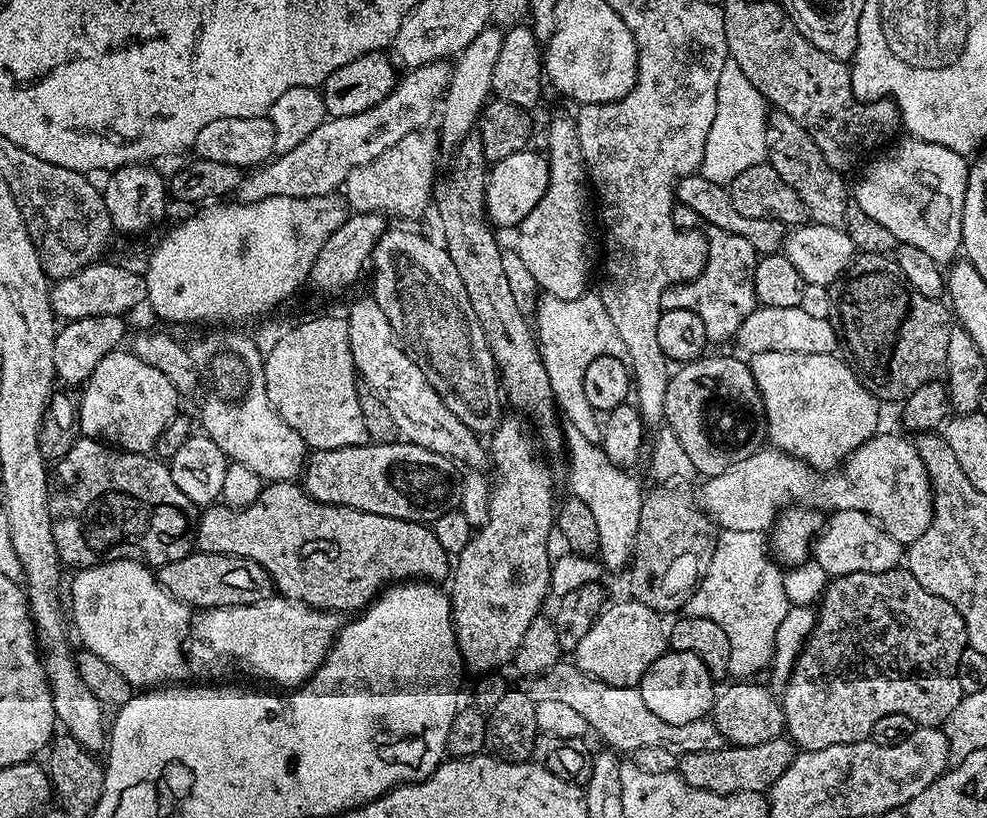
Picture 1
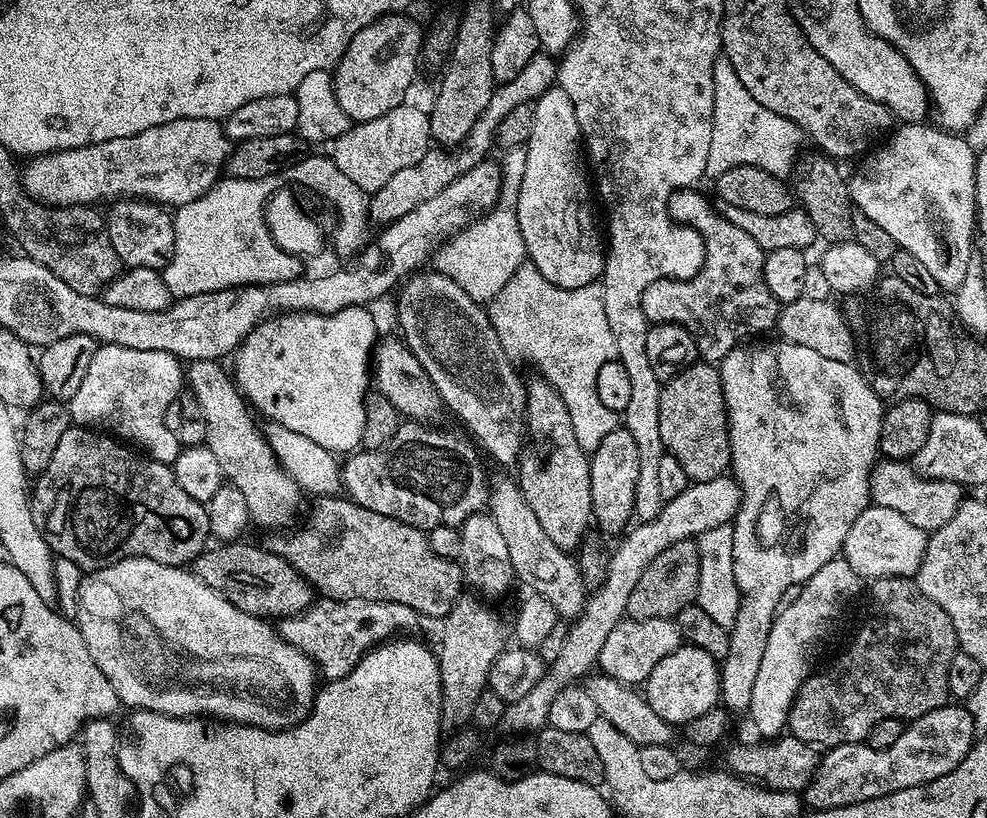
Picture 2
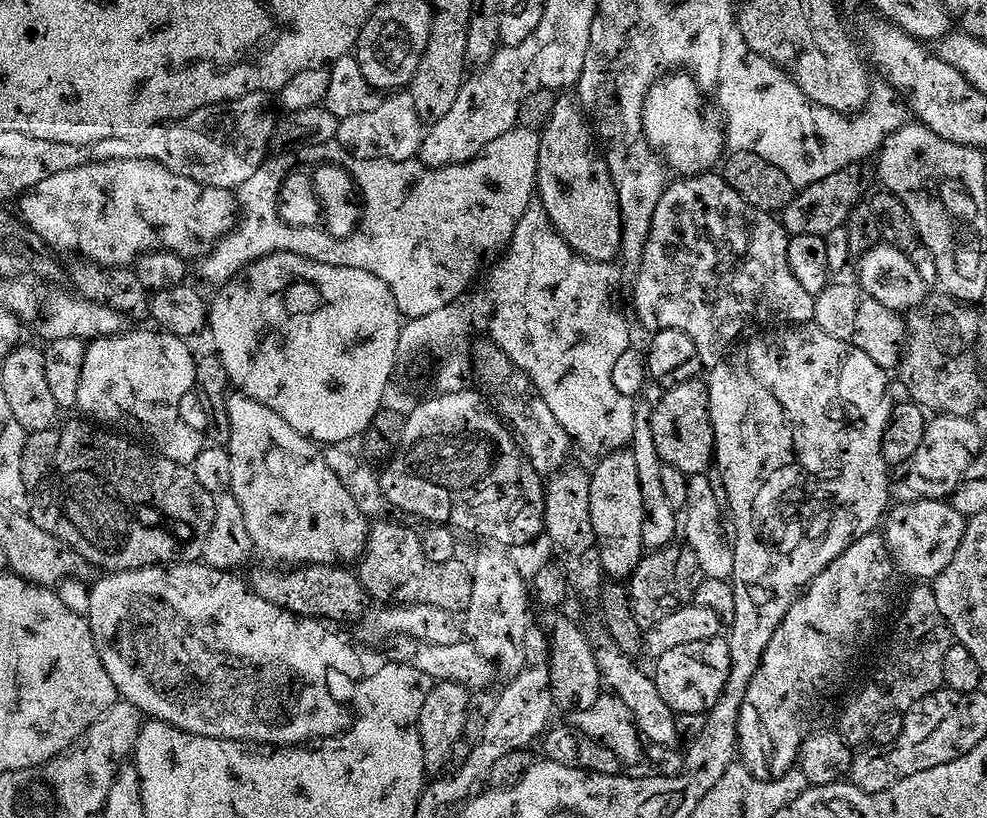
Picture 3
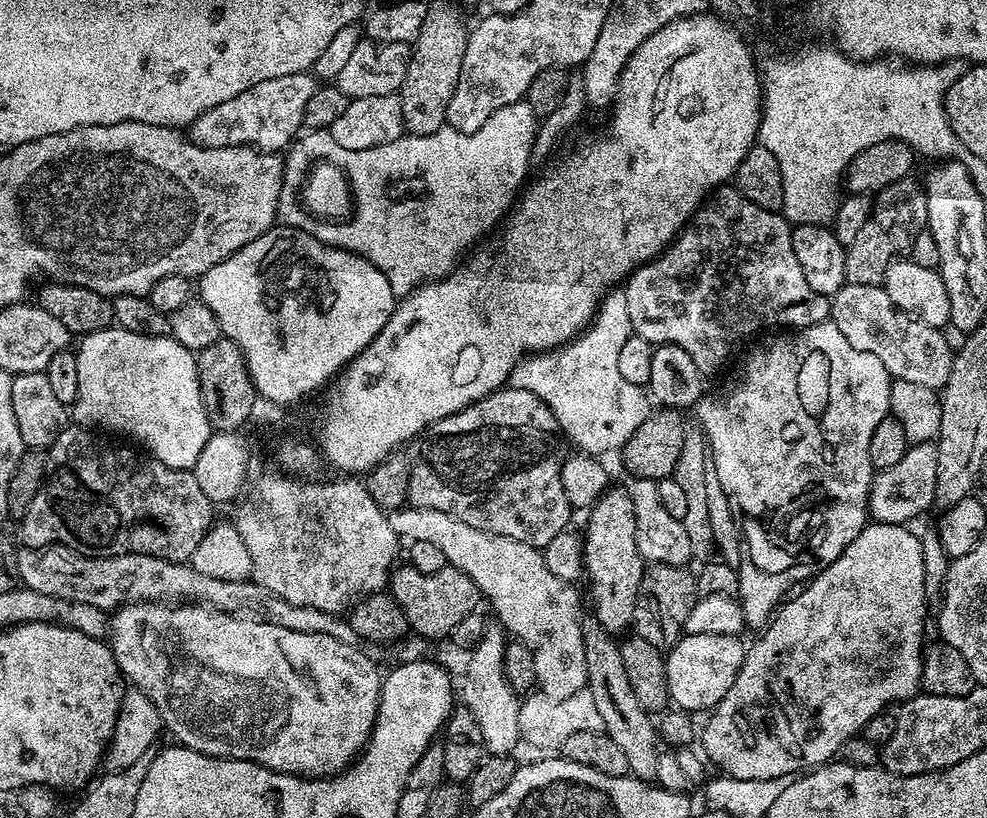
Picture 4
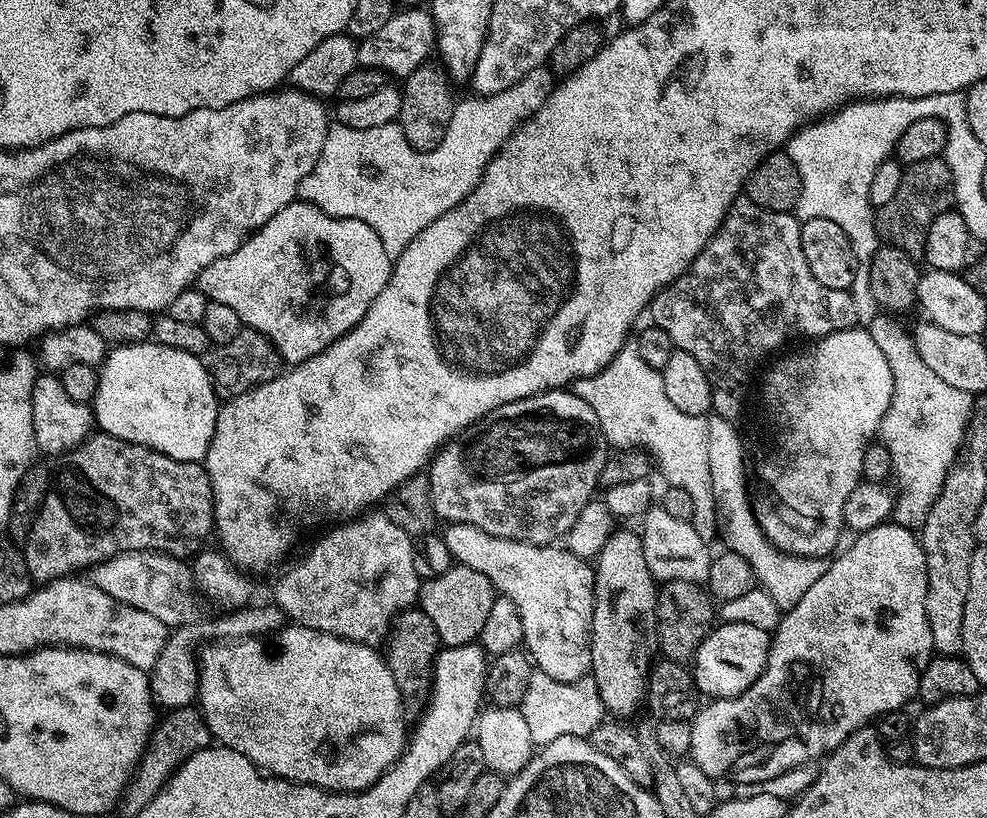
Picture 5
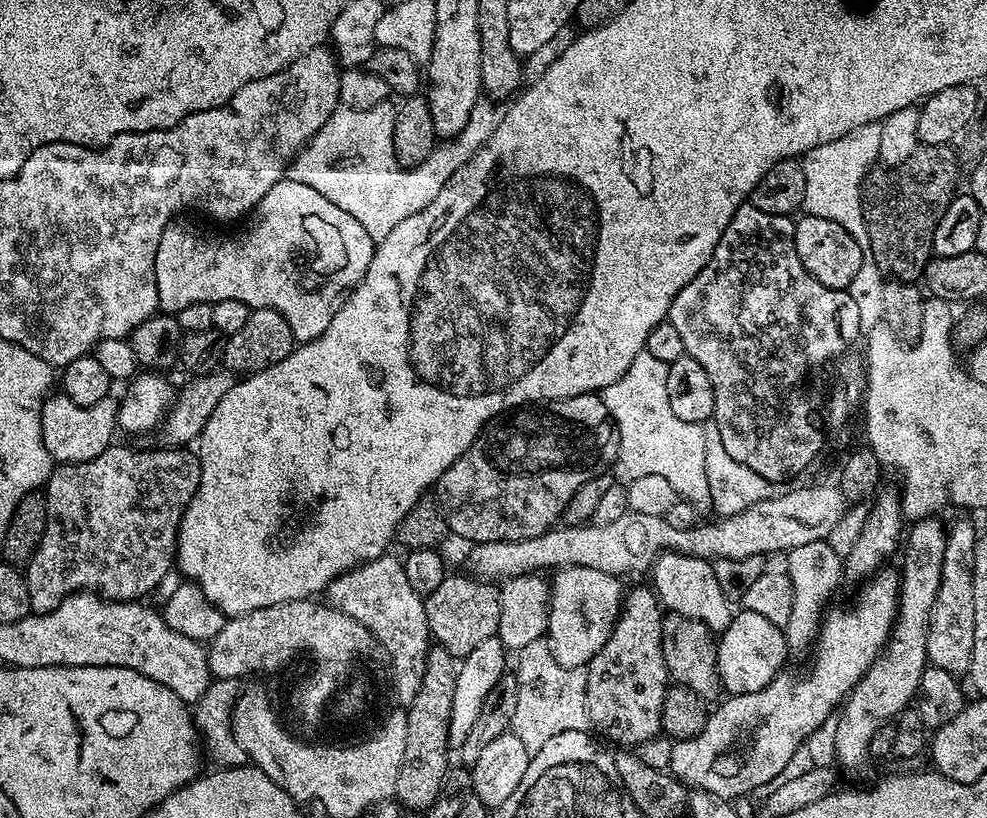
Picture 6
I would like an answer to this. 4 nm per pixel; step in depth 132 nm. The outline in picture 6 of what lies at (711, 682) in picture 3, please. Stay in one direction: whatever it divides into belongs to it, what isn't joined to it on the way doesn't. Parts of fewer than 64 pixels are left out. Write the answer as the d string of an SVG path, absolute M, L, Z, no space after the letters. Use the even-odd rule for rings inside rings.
M737 611L726 630L719 633L716 646L718 674L723 691L741 696L754 694L754 690L762 690L762 686L769 684L782 671L785 667L784 659L789 659L789 656L788 643L781 625L762 618L762 614Z

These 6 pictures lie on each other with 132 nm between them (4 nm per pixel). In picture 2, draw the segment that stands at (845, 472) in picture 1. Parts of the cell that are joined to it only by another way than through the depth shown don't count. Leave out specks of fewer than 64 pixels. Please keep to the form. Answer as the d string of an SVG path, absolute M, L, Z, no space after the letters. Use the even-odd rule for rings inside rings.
M881 459L872 469L868 494L872 504L886 506L890 510L898 510L902 518L914 522L926 533L934 533L958 510L960 501L965 499L966 492L958 482L946 482L945 480L925 480L911 463L902 460ZM725 474L710 482L689 483L688 488L682 490L682 494L678 494L678 498L664 501L658 518L633 525L619 539L620 544L617 548L611 551L602 586L589 595L582 614L569 625L558 658L547 665L544 676L530 693L518 698L514 703L505 705L499 725L501 731L518 736L524 733L532 734L545 727L550 705L557 694L577 683L579 681L577 678L583 679L597 665L607 635L614 630L617 622L625 617L631 591L637 586L650 562L658 558L658 554L662 554L662 550L666 550L666 546L674 542L699 538L706 530L714 530L714 526L731 524L736 518L738 509L740 509L740 487L731 475Z

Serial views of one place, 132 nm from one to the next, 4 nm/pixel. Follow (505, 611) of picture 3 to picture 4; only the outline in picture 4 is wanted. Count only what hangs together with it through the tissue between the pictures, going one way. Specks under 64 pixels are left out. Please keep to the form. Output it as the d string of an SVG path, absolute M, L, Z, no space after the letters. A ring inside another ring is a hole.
M485 631L483 639L479 644L471 649L472 657L468 660L468 685L465 686L464 692L468 695L466 700L467 707L472 709L472 715L475 716L477 724L482 730L485 749L492 754L508 754L513 750L516 743L521 743L522 733L520 730L520 706L521 697L516 689L513 688L504 661L504 650L506 637L500 632Z

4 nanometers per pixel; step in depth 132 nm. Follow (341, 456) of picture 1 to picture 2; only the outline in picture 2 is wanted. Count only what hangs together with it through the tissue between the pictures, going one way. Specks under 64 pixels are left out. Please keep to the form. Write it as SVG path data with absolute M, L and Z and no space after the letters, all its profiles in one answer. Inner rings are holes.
M404 422L385 448L373 452L353 451L340 469L347 499L366 506L366 510L374 510L374 514L386 514L386 518L398 518L398 522L425 530L434 526L459 526L466 518L483 513L488 503L490 476L484 473L477 445L463 431L447 432L432 427L436 426L428 422Z

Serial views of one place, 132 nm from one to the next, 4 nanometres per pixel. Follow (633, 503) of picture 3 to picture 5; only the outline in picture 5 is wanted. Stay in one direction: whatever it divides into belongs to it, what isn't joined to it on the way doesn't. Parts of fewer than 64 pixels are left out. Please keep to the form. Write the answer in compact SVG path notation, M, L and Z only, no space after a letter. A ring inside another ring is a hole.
M613 532L594 561L596 585L592 607L590 675L598 686L605 713L616 718L632 716L646 700L648 672L658 652L656 643L656 594L658 582L646 566L641 533Z

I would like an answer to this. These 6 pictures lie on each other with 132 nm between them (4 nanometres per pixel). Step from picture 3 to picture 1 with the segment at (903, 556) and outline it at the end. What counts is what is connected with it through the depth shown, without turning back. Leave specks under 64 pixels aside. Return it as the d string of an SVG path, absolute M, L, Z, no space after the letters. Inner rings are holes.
M858 510L832 512L822 531L817 535L811 555L829 577L845 576L855 572L885 572L897 567L902 560L902 545L884 531L876 521Z

